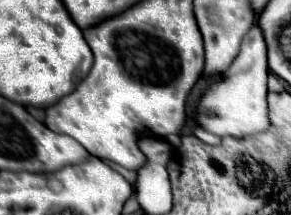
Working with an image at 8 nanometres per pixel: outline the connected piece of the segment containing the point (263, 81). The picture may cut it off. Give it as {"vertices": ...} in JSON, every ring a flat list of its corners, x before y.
{"vertices":[[257,25,251,27,241,43,239,55,233,59,229,69,217,77,201,95,195,109,195,123,217,137,245,139,269,129,269,109,267,109,267,45]]}

